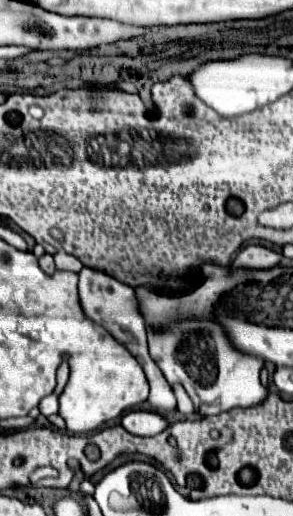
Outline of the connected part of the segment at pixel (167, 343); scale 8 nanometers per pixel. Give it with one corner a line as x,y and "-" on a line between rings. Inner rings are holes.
194,319
194,323
170,323
170,331
150,331
150,327
146,329
148,329
150,357
162,369
170,385
180,383
186,389
200,415
218,415
234,407
252,407
264,401
268,393
266,387
260,385
260,369
264,365
264,359
238,351
230,343
230,339
226,339
226,331
222,331
218,323
210,323
210,319

